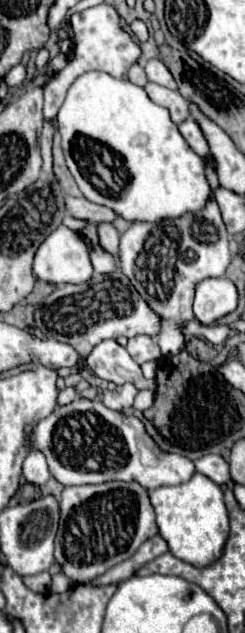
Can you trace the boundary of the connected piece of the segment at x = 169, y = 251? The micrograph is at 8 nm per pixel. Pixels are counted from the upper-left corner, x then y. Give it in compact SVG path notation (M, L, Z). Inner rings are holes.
M215 199L199 213L183 215L181 219L165 219L159 223L131 223L121 235L119 261L123 273L131 279L137 293L149 303L149 307L163 317L157 343L163 355L177 355L183 347L183 325L195 319L191 303L195 299L195 287L203 279L223 277L229 263L229 235L221 221L219 205Z

